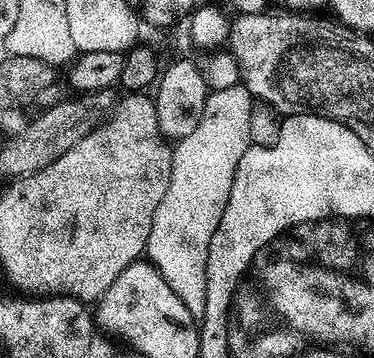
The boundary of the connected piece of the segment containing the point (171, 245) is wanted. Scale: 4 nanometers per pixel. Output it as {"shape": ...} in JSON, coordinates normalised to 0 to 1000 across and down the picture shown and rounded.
{"shape":[[[658,237],[564,249],[548,277],[548,310],[537,321],[537,344],[505,377],[476,385],[457,419],[457,486],[452,489],[452,534],[441,534],[441,556],[430,556],[420,589],[409,601],[409,634],[393,670],[390,726],[412,740],[414,754],[452,791],[463,824],[495,846],[505,880],[527,891],[548,880],[548,835],[553,832],[553,737],[559,735],[559,679],[570,679],[570,656],[591,623],[591,601],[602,601],[602,567],[612,567],[612,534],[623,534],[623,500],[634,489],[634,466],[644,455],[644,433],[671,413],[671,291],[676,274]]]}

